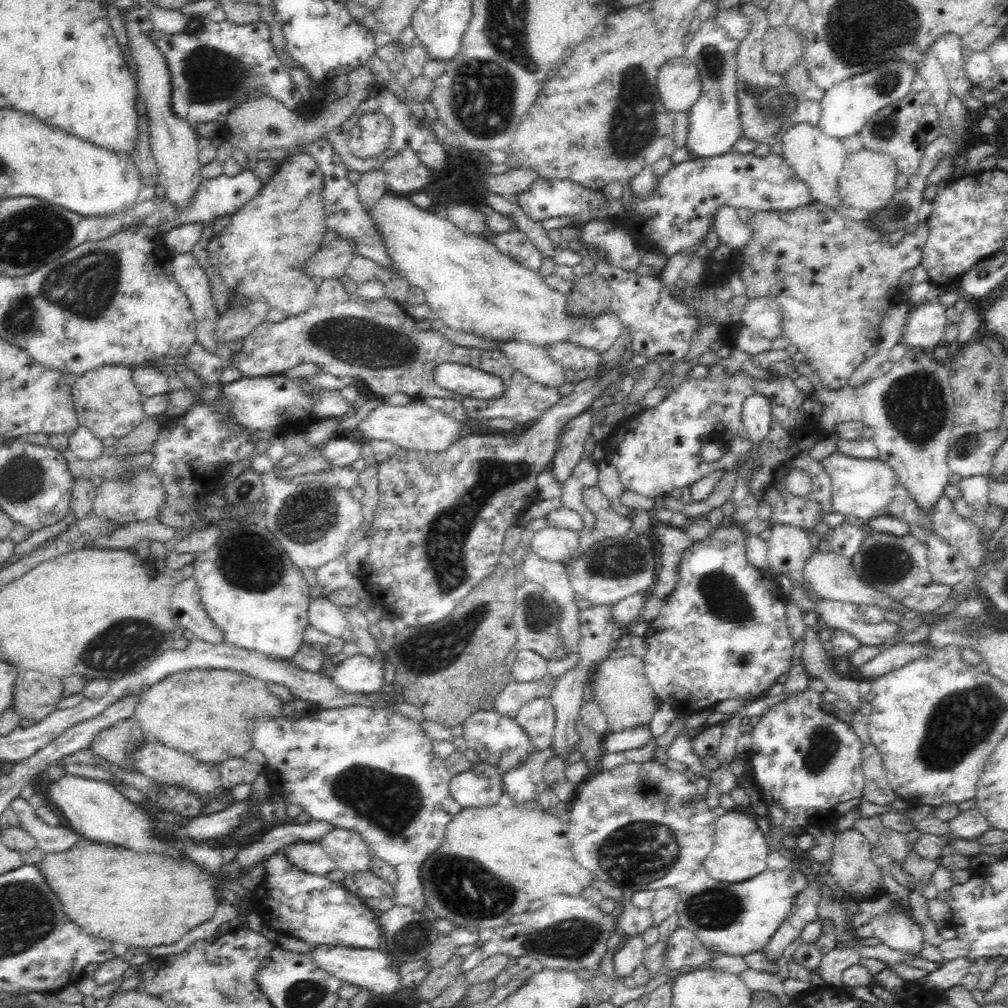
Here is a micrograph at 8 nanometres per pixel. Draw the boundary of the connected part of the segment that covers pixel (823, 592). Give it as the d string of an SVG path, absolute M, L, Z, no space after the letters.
M814 552L806 564L804 580L808 586L813 588L820 599L857 604L859 607L871 604L885 611L898 610L898 612L902 612L902 618L913 618L913 616L918 617L925 615L925 613L919 613L908 607L902 606L894 600L894 597L887 595L886 592L882 592L866 584L866 582L860 578L858 572L853 568L853 560L836 553Z

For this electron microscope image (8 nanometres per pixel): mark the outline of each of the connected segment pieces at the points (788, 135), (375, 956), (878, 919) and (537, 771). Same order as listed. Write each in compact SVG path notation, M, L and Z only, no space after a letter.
M796 124L790 126L782 136L782 156L786 163L794 167L796 175L808 187L814 202L822 203L829 209L844 207L838 195L838 178L844 168L849 152L844 148L841 139L835 139L821 130L819 125Z
M318 944L308 955L312 955L314 963L322 968L322 970L330 973L344 983L358 985L360 988L365 988L370 992L374 992L376 996L394 994L394 992L398 992L398 990L402 990L402 988L405 987L400 983L400 973L397 972L401 964L396 963L386 951L382 950L382 948L362 949Z
M898 904L892 911L874 916L868 924L853 930L860 938L880 938L882 942L900 952L921 956L925 942L922 927Z
M552 747L545 748L503 774L503 787L515 805L537 800L542 792L550 788L543 773L553 756Z

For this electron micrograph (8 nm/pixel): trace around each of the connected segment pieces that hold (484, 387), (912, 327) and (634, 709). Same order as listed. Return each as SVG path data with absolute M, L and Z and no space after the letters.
M455 363L436 366L434 381L458 395L486 401L501 397L505 391L505 384L499 376Z
M936 299L913 307L900 343L907 348L918 347L929 351L944 345L943 334L948 325L946 310Z
M622 655L618 658L608 656L596 666L591 682L592 700L606 715L608 732L635 730L639 726L648 725L659 707L656 703L657 695L645 675L644 661L636 655Z

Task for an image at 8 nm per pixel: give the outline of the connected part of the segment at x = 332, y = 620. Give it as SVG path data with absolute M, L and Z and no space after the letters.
M323 596L311 598L308 606L309 624L334 638L343 638L347 642L355 642L349 622L343 615L341 607Z

